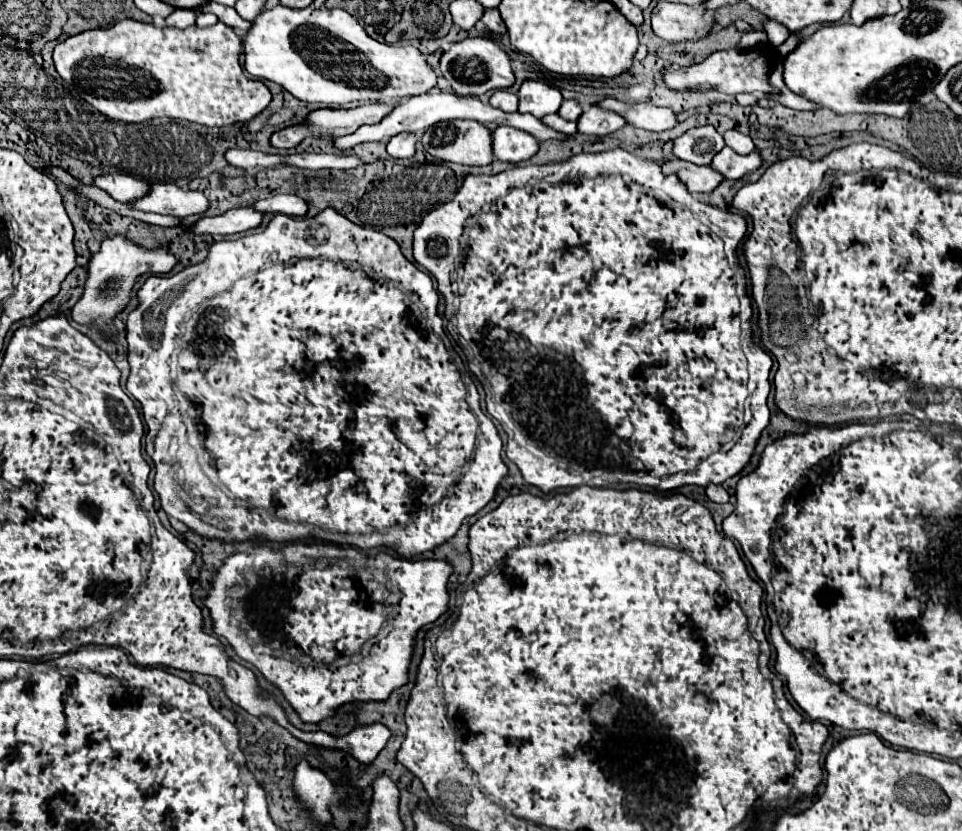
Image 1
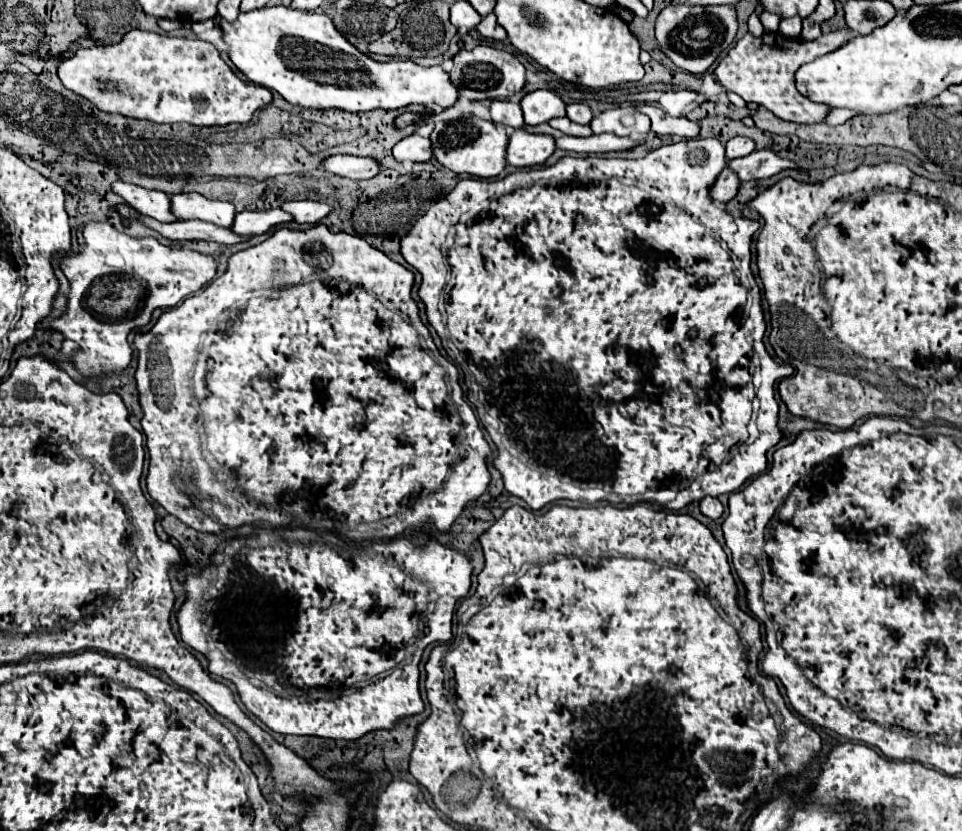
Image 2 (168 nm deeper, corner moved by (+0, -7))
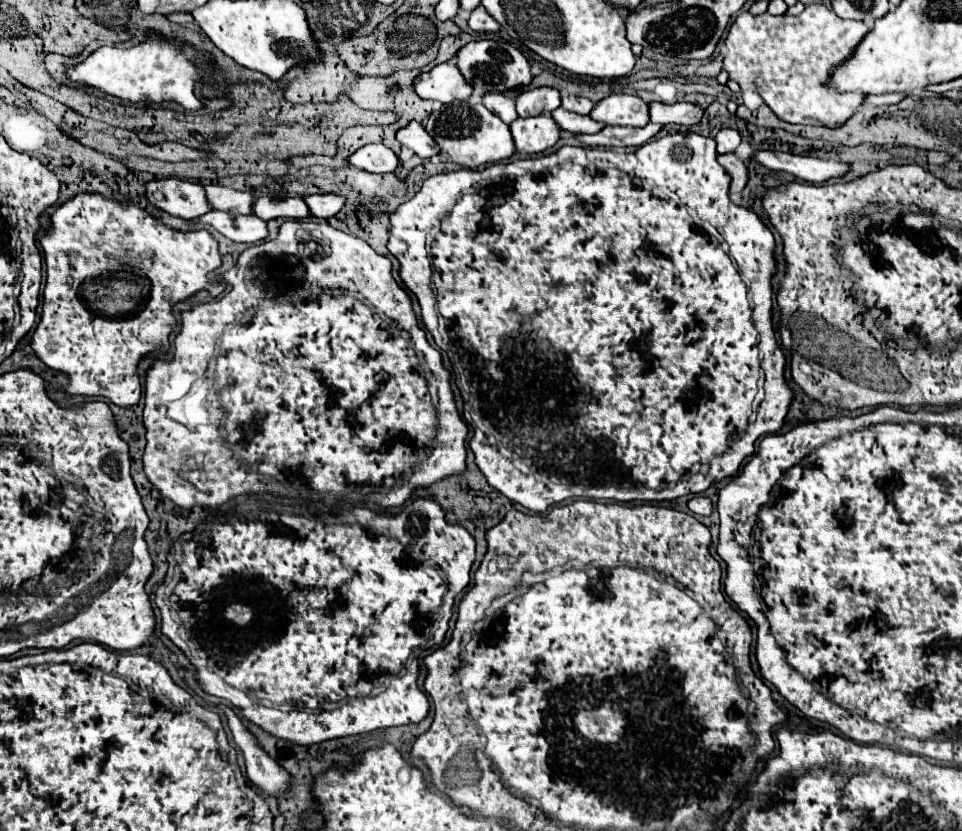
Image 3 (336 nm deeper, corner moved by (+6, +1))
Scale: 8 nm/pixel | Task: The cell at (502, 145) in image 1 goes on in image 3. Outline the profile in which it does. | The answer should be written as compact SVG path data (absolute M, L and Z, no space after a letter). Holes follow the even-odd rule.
M540 114L536 118L516 118L510 124L516 152L538 154L552 148L560 138L560 128L550 114Z

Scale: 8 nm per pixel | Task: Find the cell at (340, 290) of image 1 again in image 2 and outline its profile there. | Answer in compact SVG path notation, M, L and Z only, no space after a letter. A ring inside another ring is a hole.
M316 224L306 230L278 228L264 242L230 256L228 270L220 278L212 280L210 286L200 290L196 296L186 298L184 304L166 310L150 332L136 334L134 338L134 346L138 348L136 382L144 410L142 430L146 434L150 456L146 476L148 494L168 514L176 516L186 526L214 534L224 528L238 528L252 522L270 522L272 526L302 524L308 528L312 522L312 526L316 524L320 530L344 532L342 536L356 542L366 538L396 538L406 528L424 524L430 524L436 530L448 530L464 506L476 500L488 488L490 474L486 468L486 456L490 454L490 446L484 440L479 422L474 426L464 424L458 406L450 396L442 366L454 368L449 370L449 375L459 373L454 364L441 356L428 328L418 316L418 304L410 294L412 284L414 274L410 270L396 264L362 238L346 232L332 232L326 224ZM203 428L206 432L204 450L200 441L200 430Z

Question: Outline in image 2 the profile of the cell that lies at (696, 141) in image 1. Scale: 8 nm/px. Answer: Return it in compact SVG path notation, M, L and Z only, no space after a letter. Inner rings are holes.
M698 138L698 140L686 140L686 142L662 146L658 150L652 150L648 156L636 160L600 158L593 155L586 158L564 156L554 166L519 170L514 174L504 176L502 180L478 180L478 178L460 180L452 188L452 192L448 192L438 202L434 202L434 206L430 206L426 210L426 214L414 222L414 226L408 230L408 234L402 236L400 254L404 256L404 260L408 264L412 264L422 274L422 284L418 288L418 296L426 306L428 324L438 332L442 342L446 342L446 336L450 332L450 340L444 344L450 360L464 370L470 368L470 374L476 376L476 382L480 386L478 400L488 408L488 414L490 416L496 414L496 418L504 426L504 432L506 432L504 442L508 444L506 446L508 452L504 448L500 448L498 456L494 458L492 464L502 474L504 488L512 496L522 498L532 510L540 510L546 504L556 502L556 500L578 500L578 502L588 502L588 504L596 504L602 500L608 500L610 504L650 502L650 504L658 504L662 508L668 508L668 510L680 510L694 500L702 500L706 494L718 496L724 492L734 492L746 480L750 480L766 470L766 450L776 446L782 438L782 432L778 428L778 400L774 396L774 384L776 384L776 380L792 375L794 368L790 364L774 362L763 342L766 322L762 304L760 304L760 290L758 290L758 284L750 270L750 244L752 244L752 236L760 228L760 224L756 220L748 220L748 218L738 217L736 220L730 212L726 212L724 208L718 208L710 198L710 188L714 186L714 182L716 182L718 174L724 170L724 166L726 166L724 144L720 144L716 138L708 138L708 140ZM574 160L580 160L580 162L574 162ZM634 184L642 184L642 186L634 186ZM674 206L678 206L678 208L674 208ZM682 208L686 208L686 210L682 210ZM640 216L642 216L642 220L640 220ZM694 218L698 218L702 224L698 224L698 220L694 220ZM710 228L714 228L714 230L710 230ZM640 230L642 230L642 248L640 248ZM630 232L632 232L632 236L626 236ZM442 242L444 242L444 246L442 246ZM440 246L442 246L442 250L440 250ZM640 250L642 250L642 266L640 266ZM746 288L750 294L746 292ZM440 292L442 292L442 304L439 304ZM442 306L444 306L444 310L442 310ZM446 328L448 328L448 332L446 332ZM500 382L510 384L510 396L506 396L506 400L510 400L514 404L510 404L502 398L502 388L498 388ZM652 396L654 396L654 400L652 400ZM754 398L760 398L760 412L758 412L758 420L756 420L760 435L754 444L738 448L740 444L744 444L748 440L746 426L752 416L752 400ZM544 420L550 420L550 428L544 428ZM596 424L600 424L600 428L594 428ZM554 436L560 436L560 448L558 448L558 440L554 440ZM550 438L552 438L552 442L550 442ZM570 440L576 440L578 444L570 446ZM558 456L562 456L562 460L564 460L562 462L564 476L558 472L560 470ZM706 474L708 474L708 478L706 478ZM544 476L550 476L552 482ZM562 478L566 480L564 482L566 486L568 486L568 478L572 478L572 482L574 482L572 492L562 490L558 484L554 484L554 482L560 482ZM688 484L692 486L692 490L696 490L696 494L676 494L674 492L674 488L678 488L678 492L680 492ZM670 486L674 486L674 488L670 488Z

